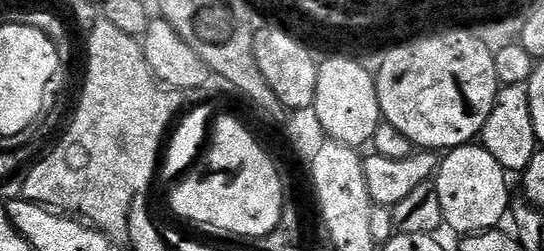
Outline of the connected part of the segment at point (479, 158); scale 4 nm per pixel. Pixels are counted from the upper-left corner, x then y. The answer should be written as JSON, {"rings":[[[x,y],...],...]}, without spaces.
{"rings":[[[479,143],[452,149],[444,157],[447,158],[438,162],[433,174],[433,196],[442,224],[444,221],[458,235],[474,235],[494,230],[505,212],[504,170],[499,168],[499,164]]]}

